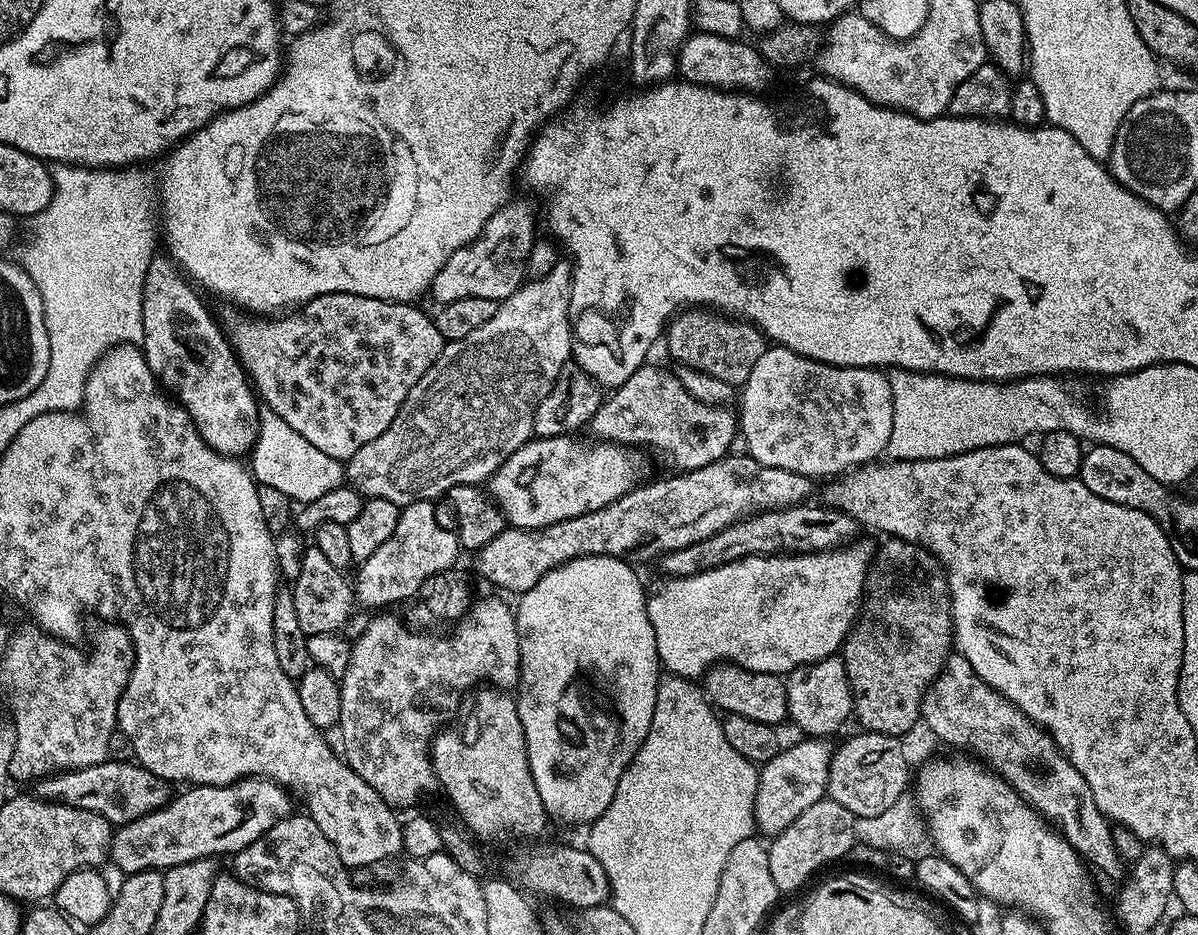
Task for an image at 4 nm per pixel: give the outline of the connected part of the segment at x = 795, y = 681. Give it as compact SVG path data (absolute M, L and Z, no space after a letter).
M839 655L827 656L813 664L796 668L786 676L788 720L801 728L808 738L832 738L853 715L852 691L846 666Z

